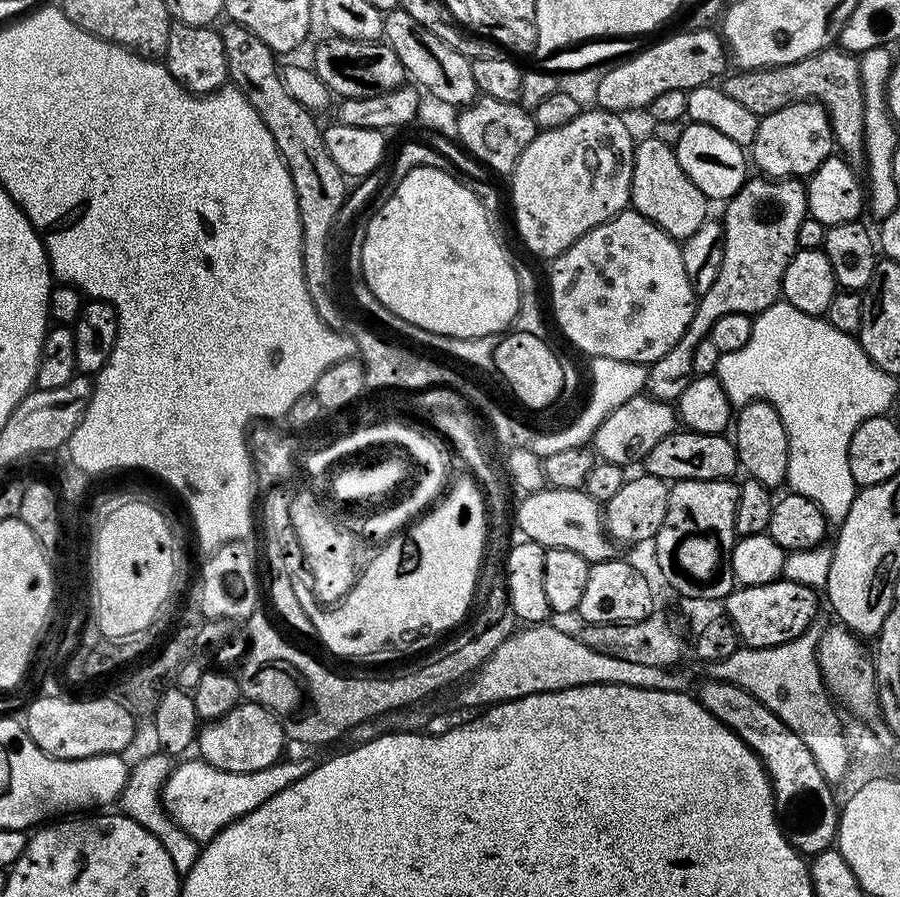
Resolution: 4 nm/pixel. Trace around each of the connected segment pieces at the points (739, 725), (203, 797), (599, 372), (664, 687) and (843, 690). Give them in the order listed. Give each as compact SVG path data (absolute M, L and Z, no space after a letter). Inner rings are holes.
M712 680L707 683L700 689L695 689L696 699L709 714L718 718L718 722L725 724L734 734L738 734L738 738L742 738L742 742L746 742L746 746L762 762L762 766L768 772L768 781L772 783L772 805L776 807L776 821L779 822L790 846L808 858L833 847L838 823L838 800L836 804L835 798L832 797L833 785L828 782L815 764L814 755L806 748L802 738L794 730L790 730L790 726L786 726L786 722L782 722L778 714L774 714L762 702L758 702L754 694L728 684L725 680Z
M199 758L188 760L185 764L177 763L164 784L164 809L186 834L192 835L199 842L213 840L226 825L250 814L258 806L298 782L314 767L313 761L288 759L281 758L276 763L253 772L218 770Z
M601 356L591 357L588 364L590 364L590 380L592 382L588 407L581 412L574 423L560 432L554 434L532 433L530 440L526 442L526 449L533 452L539 459L543 460L552 454L562 452L562 450L585 447L595 439L606 417L623 402L639 395L647 387L647 367L645 365Z
M552 622L521 627L494 650L481 668L463 685L460 704L464 708L476 708L479 704L491 706L506 700L517 700L530 694L557 692L591 684L610 686L634 686L642 690L663 692L688 692L688 676L672 668L641 666L638 662L626 662L626 658L614 658L610 654L598 654L590 650L575 635L555 628Z
M834 624L834 627L824 630L817 648L820 675L830 696L854 714L855 719L861 723L879 723L882 713L876 686L875 663L862 644L863 641L844 625Z

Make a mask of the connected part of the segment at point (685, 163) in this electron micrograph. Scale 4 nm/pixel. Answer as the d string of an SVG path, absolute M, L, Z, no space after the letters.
M695 122L685 123L682 138L678 138L674 147L678 166L682 166L682 170L686 170L686 178L690 178L690 182L694 182L694 186L698 186L698 190L702 190L702 194L709 202L731 200L734 194L738 194L744 181L749 179L750 160L745 149L738 142L726 138L726 134L722 134L722 130L714 130L714 126Z

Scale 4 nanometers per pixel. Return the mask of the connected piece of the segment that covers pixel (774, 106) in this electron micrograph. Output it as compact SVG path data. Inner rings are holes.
M827 48L812 56L807 56L793 64L783 64L777 68L745 68L725 75L722 80L724 93L734 98L734 102L746 106L750 114L762 117L782 110L787 104L803 103L814 99L827 109L832 100L840 100L844 108L848 104L864 104L859 59L840 48ZM848 68L848 72L840 72ZM733 75L733 76L732 76Z

